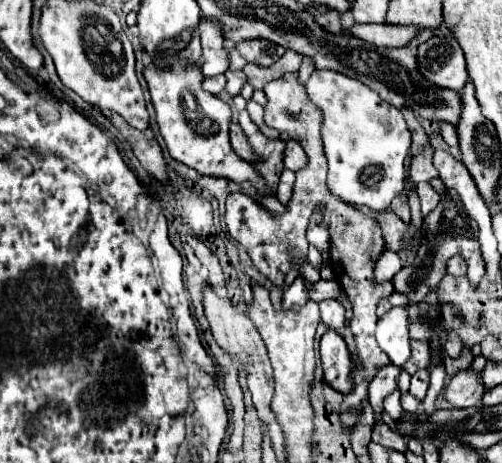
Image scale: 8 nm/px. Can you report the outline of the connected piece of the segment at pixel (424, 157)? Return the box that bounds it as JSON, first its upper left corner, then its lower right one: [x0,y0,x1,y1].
[411,142,437,184]

